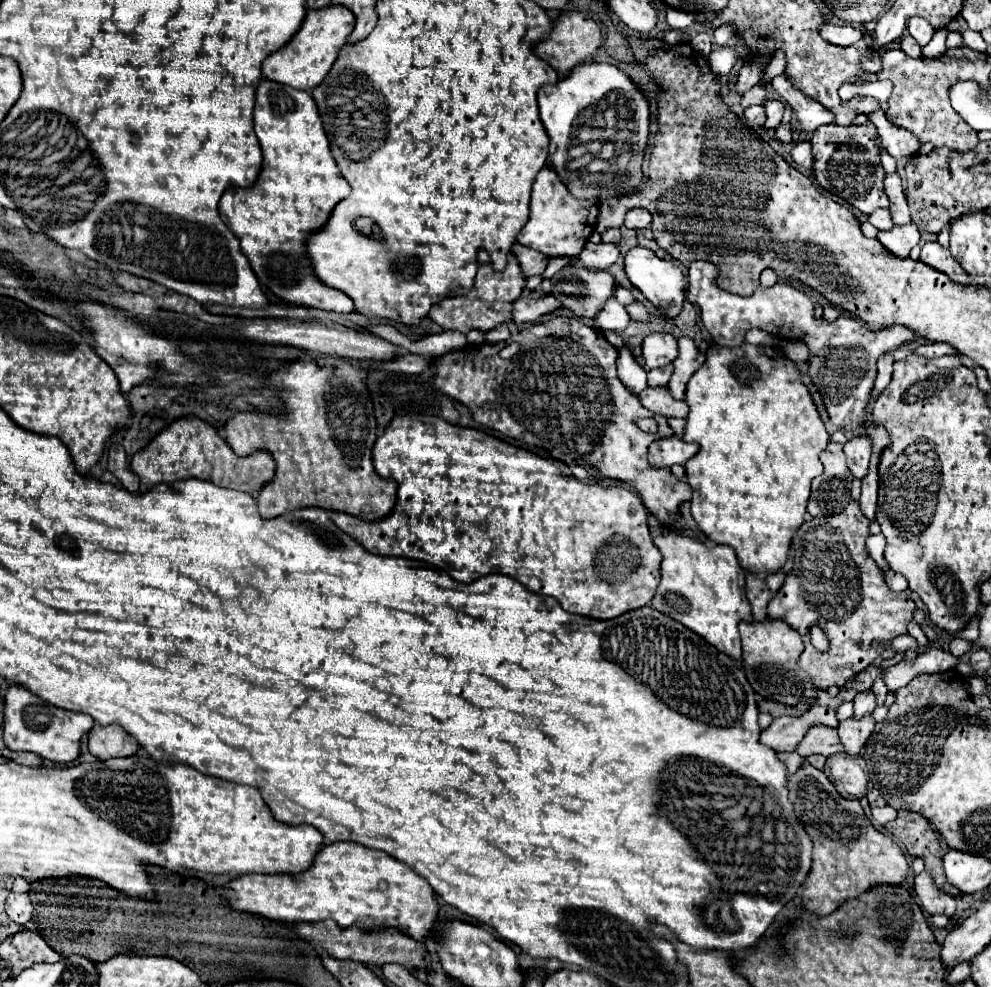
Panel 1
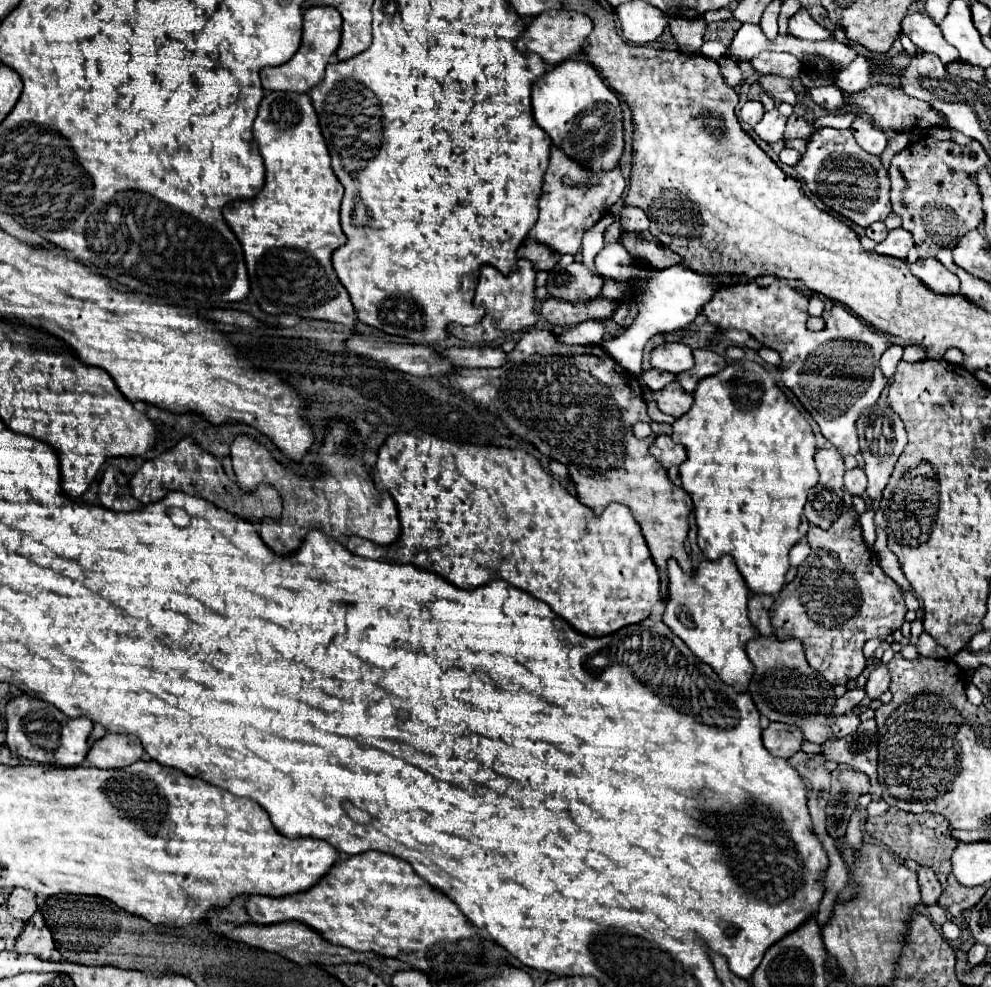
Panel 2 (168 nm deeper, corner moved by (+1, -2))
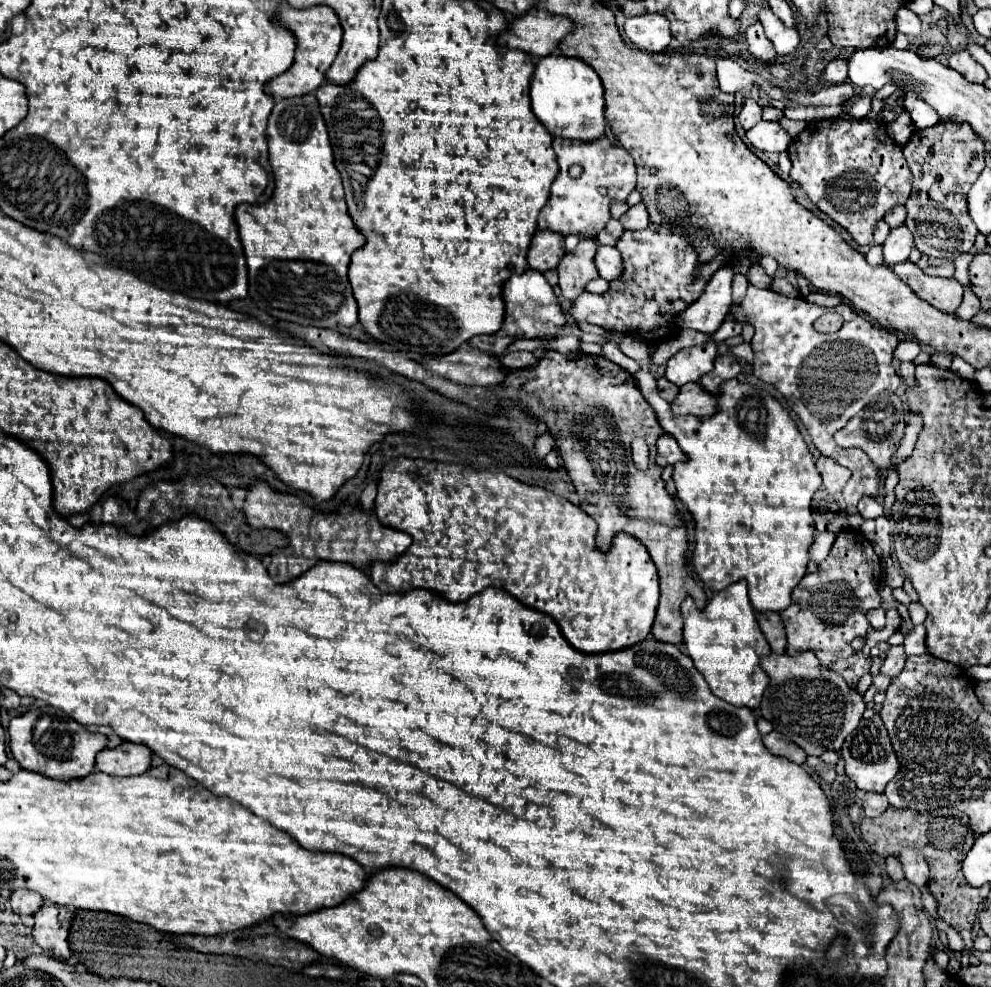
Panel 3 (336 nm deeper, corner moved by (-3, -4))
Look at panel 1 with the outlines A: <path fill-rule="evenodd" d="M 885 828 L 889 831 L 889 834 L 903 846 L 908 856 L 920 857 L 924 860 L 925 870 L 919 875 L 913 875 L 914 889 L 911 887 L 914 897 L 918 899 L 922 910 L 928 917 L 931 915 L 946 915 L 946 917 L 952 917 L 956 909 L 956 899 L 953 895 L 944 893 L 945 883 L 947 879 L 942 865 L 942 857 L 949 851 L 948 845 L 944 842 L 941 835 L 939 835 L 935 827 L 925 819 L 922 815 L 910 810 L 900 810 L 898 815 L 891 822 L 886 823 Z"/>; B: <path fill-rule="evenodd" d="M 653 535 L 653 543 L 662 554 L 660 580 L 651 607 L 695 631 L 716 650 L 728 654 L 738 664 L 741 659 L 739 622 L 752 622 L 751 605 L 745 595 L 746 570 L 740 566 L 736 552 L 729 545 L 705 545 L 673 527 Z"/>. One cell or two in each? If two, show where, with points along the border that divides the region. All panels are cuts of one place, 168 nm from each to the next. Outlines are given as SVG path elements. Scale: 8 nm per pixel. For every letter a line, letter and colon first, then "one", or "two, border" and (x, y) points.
A: two, border (925, 869), (933, 882), (943, 892)
B: one

